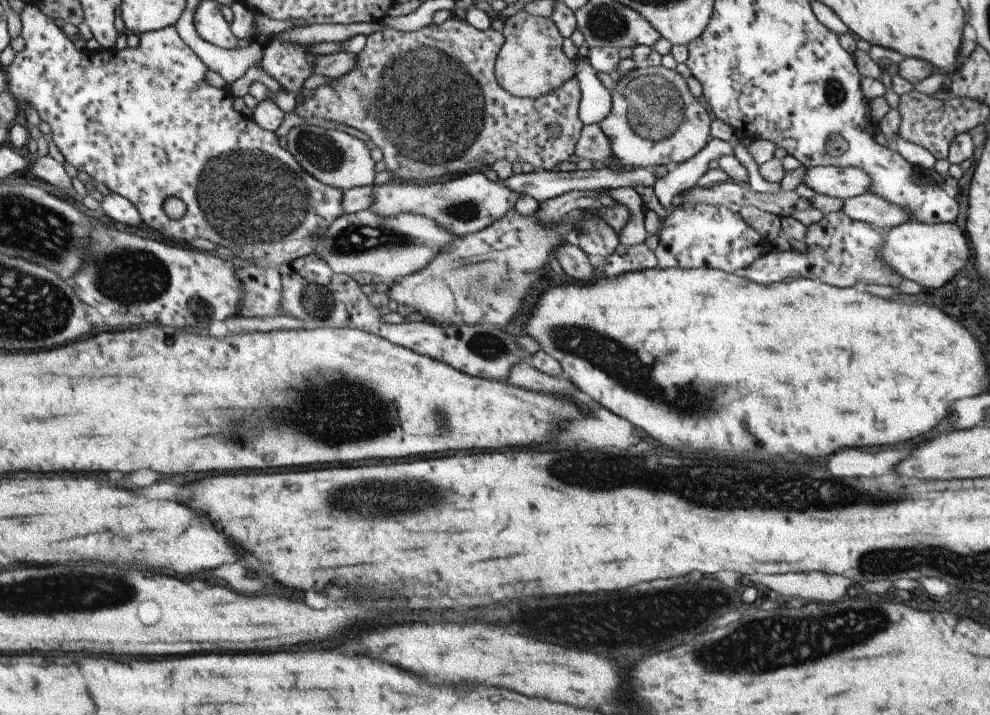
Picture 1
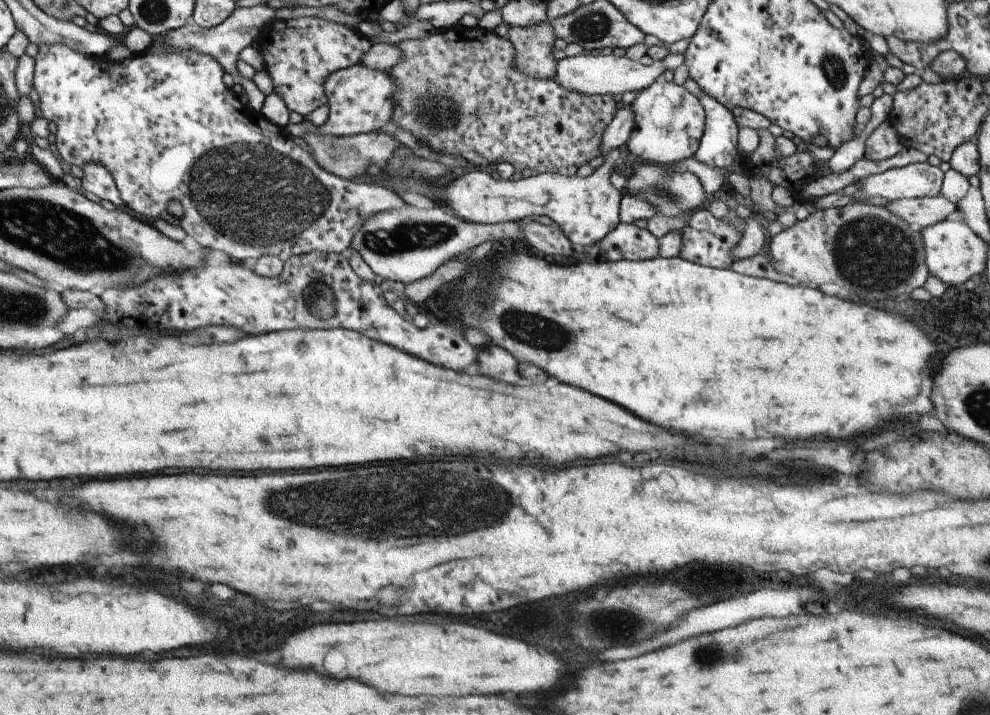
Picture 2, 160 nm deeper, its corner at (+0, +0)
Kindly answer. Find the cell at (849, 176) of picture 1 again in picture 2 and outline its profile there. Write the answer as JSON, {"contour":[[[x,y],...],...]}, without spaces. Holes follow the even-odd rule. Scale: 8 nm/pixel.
{"contour":[[[921,162],[858,178],[853,184],[858,183],[858,193],[868,198],[893,201],[936,197],[940,195],[943,174],[937,166]]]}

